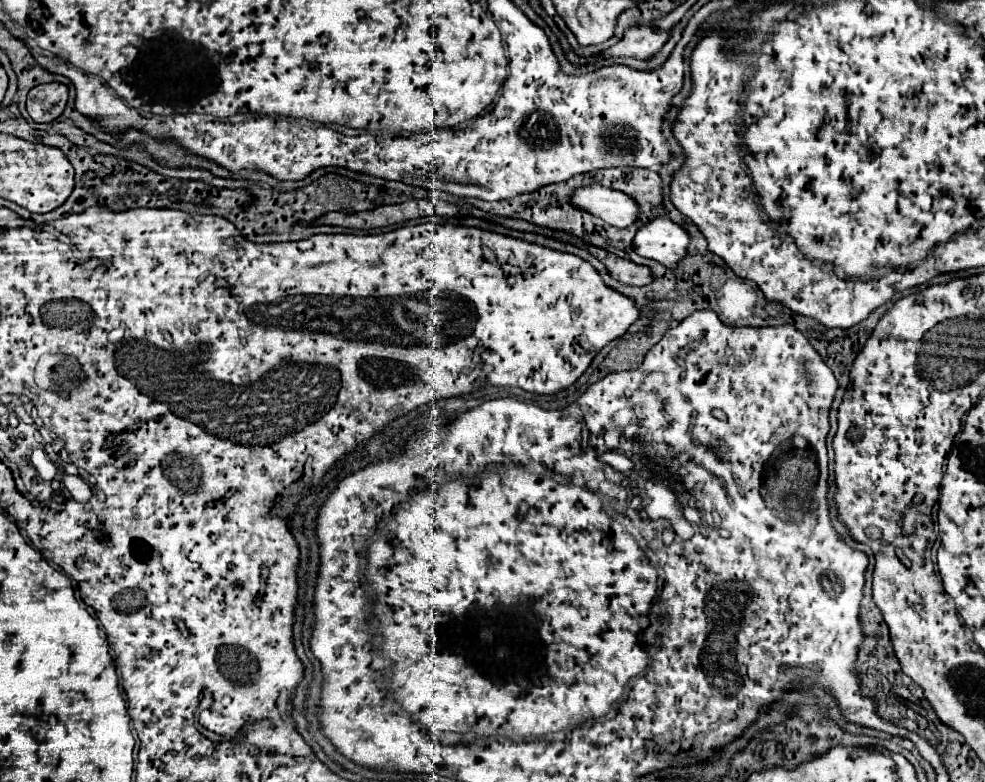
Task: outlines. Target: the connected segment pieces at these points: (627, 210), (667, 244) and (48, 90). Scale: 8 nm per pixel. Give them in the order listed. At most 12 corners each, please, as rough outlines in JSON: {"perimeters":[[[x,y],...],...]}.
{"perimeters":[[[598,184],[572,204],[616,228],[638,220],[630,196]],[[666,216],[634,236],[640,256],[668,268],[688,252],[690,234]],[[40,84],[28,92],[34,122],[52,122],[64,112],[66,84]]]}

